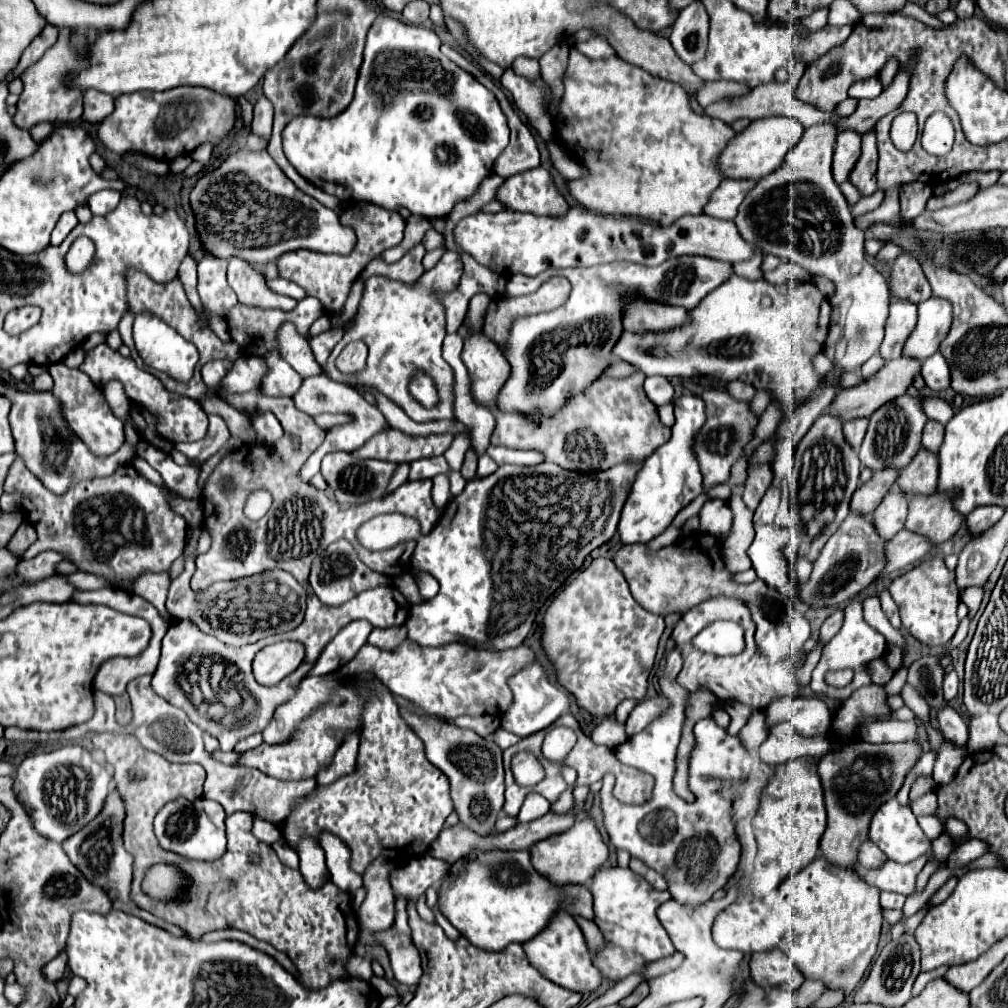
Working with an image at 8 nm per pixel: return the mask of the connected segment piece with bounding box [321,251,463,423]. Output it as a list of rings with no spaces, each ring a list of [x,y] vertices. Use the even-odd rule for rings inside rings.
[[[447,251],[441,261],[425,271],[417,283],[403,283],[403,281],[393,281],[383,275],[369,277],[365,281],[363,297],[357,309],[357,315],[353,317],[353,325],[345,329],[341,341],[335,345],[333,353],[329,355],[327,363],[321,367],[323,373],[345,385],[369,385],[377,389],[391,399],[395,405],[405,409],[409,417],[417,423],[425,421],[437,421],[437,419],[449,419],[453,421],[453,371],[449,363],[441,357],[441,343],[445,337],[445,307],[437,299],[437,293],[447,295],[453,289],[457,289],[459,279],[463,273],[463,263],[461,255],[457,251]],[[351,341],[363,341],[369,347],[369,359],[367,359],[367,369],[359,375],[343,375],[335,369],[335,357],[339,351],[351,343]],[[423,371],[437,383],[437,393],[439,393],[439,403],[431,409],[425,409],[411,393],[409,393],[409,383],[411,379]]]

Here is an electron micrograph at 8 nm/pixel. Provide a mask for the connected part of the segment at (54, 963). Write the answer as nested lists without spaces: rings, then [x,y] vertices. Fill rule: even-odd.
[[[63,949],[55,959],[51,959],[47,965],[43,965],[41,973],[49,983],[57,983],[63,979],[67,969],[67,949]]]

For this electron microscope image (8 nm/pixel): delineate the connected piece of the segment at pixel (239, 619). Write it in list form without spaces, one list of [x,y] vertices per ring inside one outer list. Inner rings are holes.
[[[185,557],[183,573],[169,587],[167,609],[173,615],[173,619],[189,617],[191,621],[199,625],[199,629],[203,629],[203,633],[209,633],[227,645],[255,643],[265,635],[285,633],[289,629],[295,629],[303,621],[307,593],[297,583],[297,579],[283,569],[271,569],[271,571],[263,571],[263,573],[235,579],[235,581],[221,581],[221,583],[211,585],[205,593],[197,597],[189,587],[189,579],[193,571],[195,571],[193,557]],[[267,583],[277,583],[277,585],[283,583],[287,587],[279,587],[277,597],[271,599],[271,591],[265,591]]]

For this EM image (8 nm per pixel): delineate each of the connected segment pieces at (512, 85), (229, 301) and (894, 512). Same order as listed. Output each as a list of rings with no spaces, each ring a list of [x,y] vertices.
[[[511,69],[503,73],[501,85],[511,91],[515,105],[519,107],[519,111],[525,113],[530,126],[537,130],[540,137],[545,141],[551,140],[554,128],[549,113],[545,113],[542,109],[541,89],[527,77],[515,75]]]
[[[205,255],[199,261],[199,297],[203,311],[197,313],[197,325],[199,327],[209,327],[209,317],[217,315],[221,319],[227,319],[229,309],[237,305],[235,291],[229,287],[227,277],[227,259],[217,259]]]
[[[893,487],[881,505],[873,511],[873,525],[881,539],[891,539],[895,533],[899,533],[905,525],[905,513],[907,513],[907,499],[901,497],[901,491]]]

